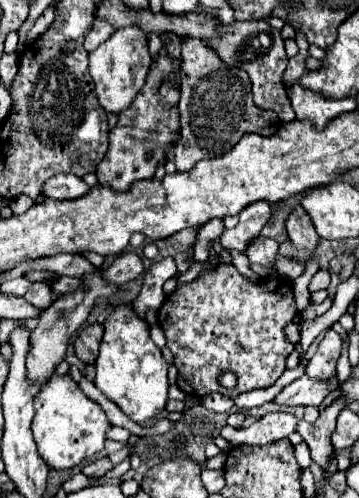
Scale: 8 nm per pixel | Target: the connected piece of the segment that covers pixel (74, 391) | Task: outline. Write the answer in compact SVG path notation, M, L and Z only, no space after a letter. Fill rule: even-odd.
M70 374L52 376L36 394L34 400L34 420L32 420L32 432L34 440L38 444L40 456L46 460L50 468L64 470L80 464L84 458L90 458L104 450L106 432L112 428L110 420L106 418L102 406L94 400L90 400L82 388L72 380Z

